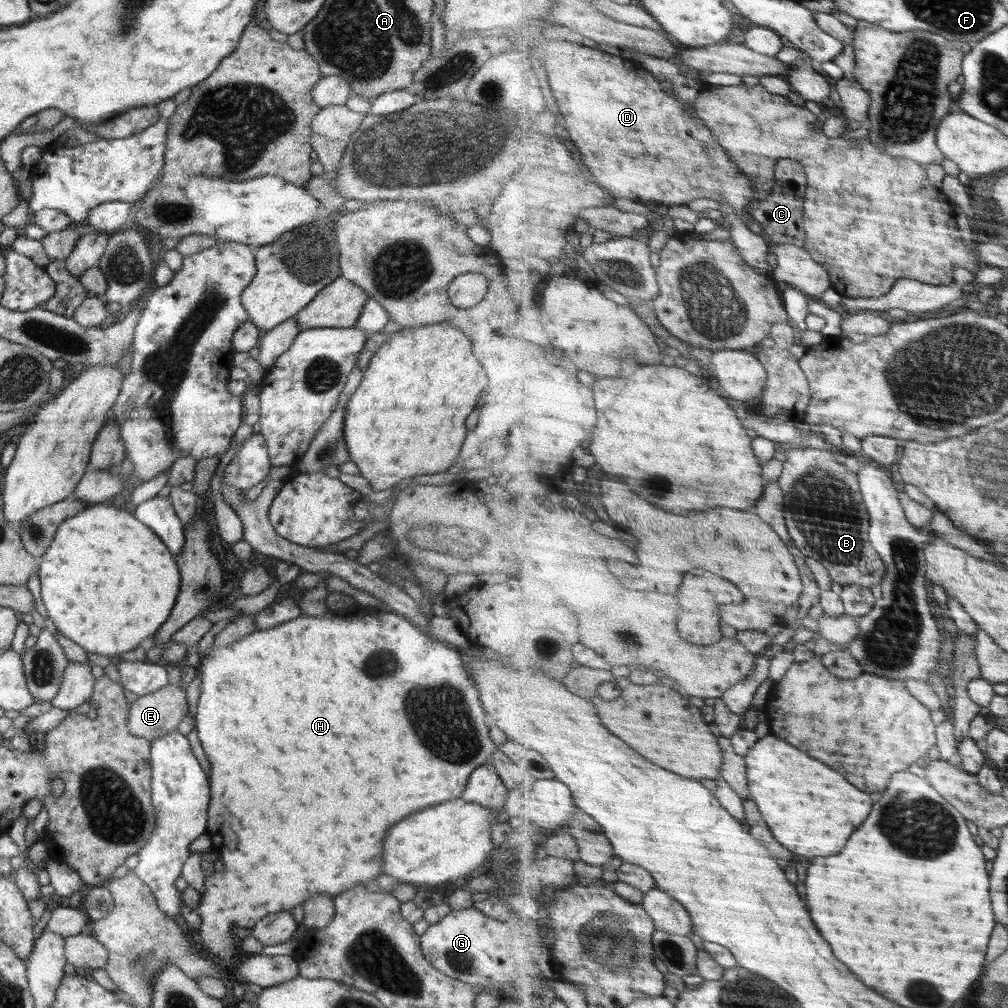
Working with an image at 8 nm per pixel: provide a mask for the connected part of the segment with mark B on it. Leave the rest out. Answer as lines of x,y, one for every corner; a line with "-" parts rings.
792,448
784,463
784,474
778,481
786,494
786,518
791,535
806,557
816,558
826,565
832,578
842,586
862,584
878,590
888,574
888,565
872,545
872,518
859,482
859,473
837,462
835,453
828,450
821,452
809,448

